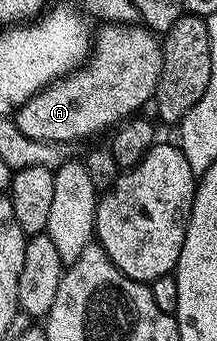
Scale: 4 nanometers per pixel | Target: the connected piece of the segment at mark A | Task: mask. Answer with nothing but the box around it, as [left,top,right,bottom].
[16,23,162,144]

